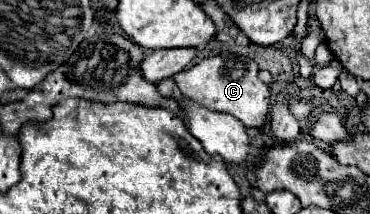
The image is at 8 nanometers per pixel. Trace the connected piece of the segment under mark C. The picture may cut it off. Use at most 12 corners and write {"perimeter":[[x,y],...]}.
{"perimeter":[[207,57],[173,75],[185,97],[261,127],[271,93],[253,59]]}

